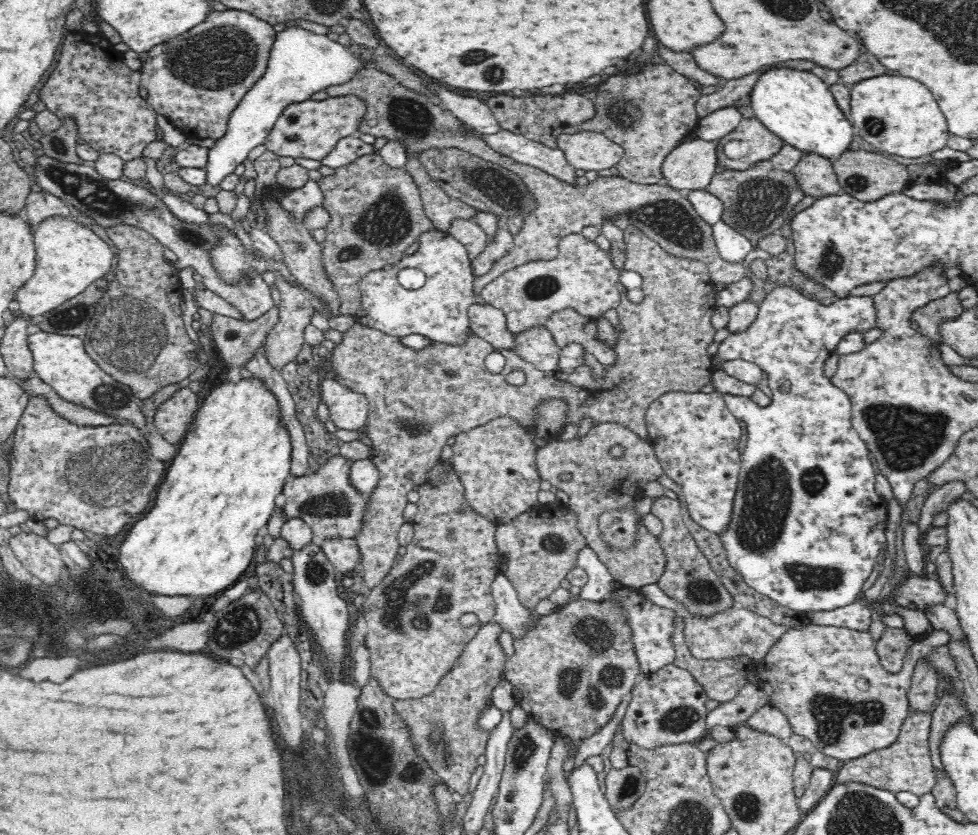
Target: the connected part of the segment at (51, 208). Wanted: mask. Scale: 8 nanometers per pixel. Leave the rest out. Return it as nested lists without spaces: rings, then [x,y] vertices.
[[[48,191],[29,192],[23,215],[33,228],[54,214],[70,217],[70,208],[61,198]]]

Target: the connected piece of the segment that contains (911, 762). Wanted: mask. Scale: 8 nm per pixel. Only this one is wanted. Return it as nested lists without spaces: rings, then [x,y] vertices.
[[[912,713],[902,724],[894,744],[841,763],[836,771],[834,785],[847,785],[856,782],[893,793],[912,792],[918,797],[930,793],[936,786],[935,766],[931,761],[927,739],[930,727],[931,713]]]

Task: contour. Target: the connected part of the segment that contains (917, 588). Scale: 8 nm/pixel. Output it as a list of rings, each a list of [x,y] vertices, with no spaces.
[[[910,575],[896,587],[889,601],[907,609],[924,611],[928,606],[942,605],[946,597],[936,578]]]

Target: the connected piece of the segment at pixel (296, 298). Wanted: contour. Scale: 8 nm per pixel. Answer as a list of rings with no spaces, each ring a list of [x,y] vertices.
[[[279,275],[276,278],[276,282],[281,296],[278,312],[279,321],[266,336],[262,348],[265,349],[265,358],[268,363],[274,369],[280,371],[286,364],[290,364],[292,360],[295,360],[305,346],[304,329],[311,324],[310,318],[312,318],[312,312],[314,312],[315,308],[312,306],[306,292],[302,291],[302,289],[286,283],[284,278]]]

